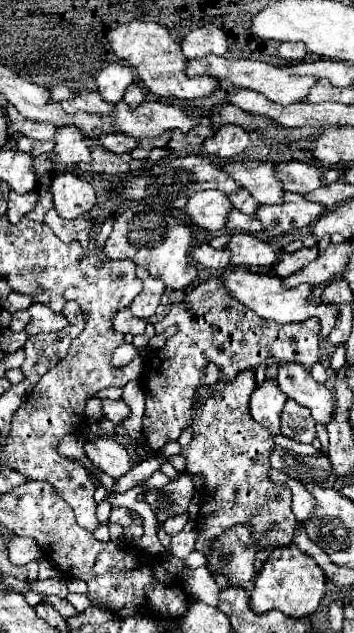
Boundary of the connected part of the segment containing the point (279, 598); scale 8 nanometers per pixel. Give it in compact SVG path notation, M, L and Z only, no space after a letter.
M289 545L289 547L273 549L271 557L257 571L255 587L251 591L251 609L257 615L275 609L291 617L303 617L303 615L307 617L319 607L319 601L323 595L325 595L323 569L315 563L311 555L299 551L295 545Z

